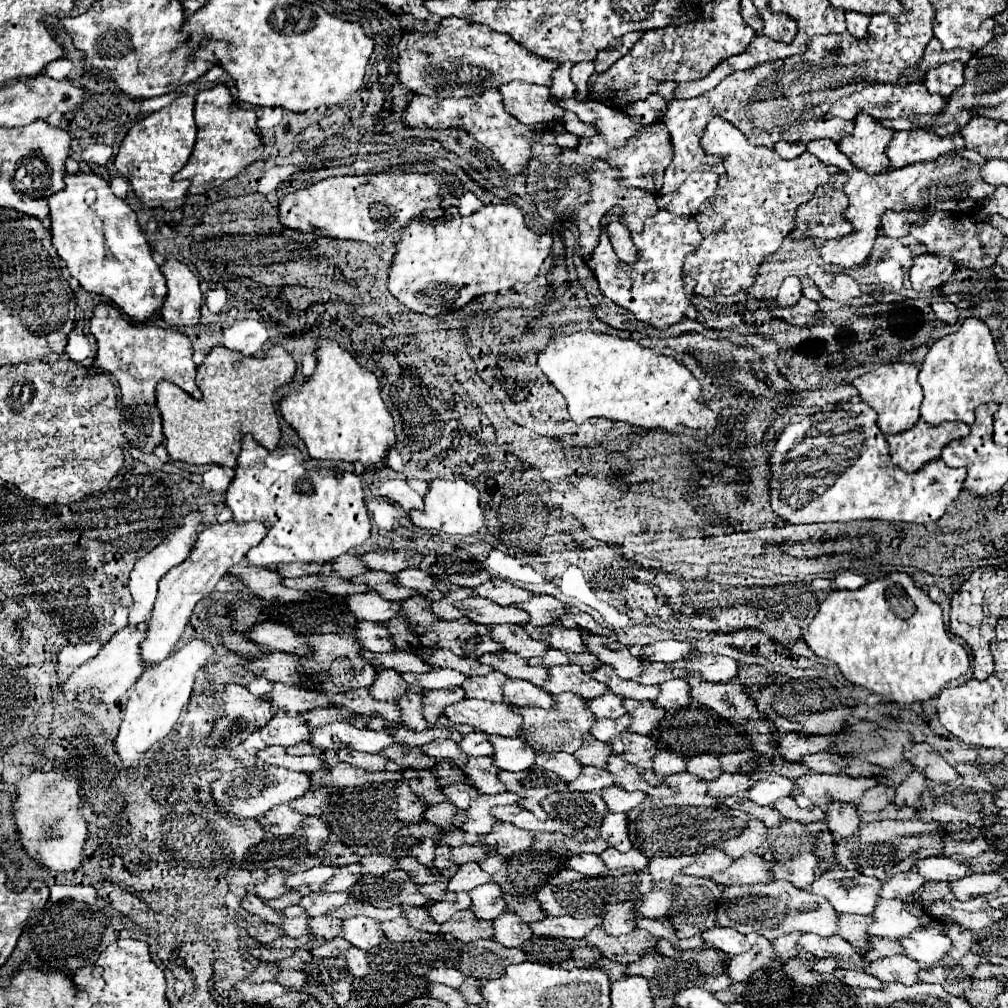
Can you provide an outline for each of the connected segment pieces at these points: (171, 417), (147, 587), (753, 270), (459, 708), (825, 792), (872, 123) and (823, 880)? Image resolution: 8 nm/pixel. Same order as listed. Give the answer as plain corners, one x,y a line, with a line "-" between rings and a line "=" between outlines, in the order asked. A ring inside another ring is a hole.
274,344
262,358
216,346
196,370
196,386
202,392
200,400
194,400
176,384
162,380
156,386
156,408
162,416
170,458
188,464
220,464
234,468
244,434
252,434
262,446
276,448
280,442
280,426
274,410
274,390
290,382
294,372
296,362
280,344
=
188,514
182,522
182,526
178,530
174,530
166,540
162,540
150,554
146,554
144,558
140,558
132,572
130,572
130,592
132,592
132,598
134,598
134,608
130,612
130,618
128,618
128,624
142,624
150,618
152,614
152,606
154,606
154,600
156,600
156,590
158,590
158,582
160,578
176,564
180,564
186,556
188,556
188,550
192,550
196,538
198,538
198,524
200,524
200,514
=
712,118
708,122
708,126
704,128
704,136
700,138
700,144
704,154
720,156
724,160
726,174
719,177
718,192
715,196
708,198
694,216
700,232
704,234
704,242
684,258
684,274
696,280
698,294
702,296
716,296
716,294
730,296
754,284
754,278
758,274
756,266
764,262
766,256
776,252
786,234
794,228
796,208
808,202
820,184
828,182
830,174
836,172
836,166
826,166
810,152
804,152
802,156
792,160
782,160
774,150
752,146
746,140
746,136
736,126
728,124
724,118
=
470,698
448,706
444,716
448,716
454,724
470,724
478,732
500,736
520,736
524,722
512,704
=
806,774
794,780
792,796
800,808
826,806
830,802
860,802
864,792
878,784
878,778
852,778
848,774
=
858,114
854,118
854,132
846,134
838,142
838,148
860,170
868,174
878,174
890,166
890,158
886,156
890,134
892,130
882,126
880,120
868,114
=
834,868
818,876
812,884
812,892
828,898
840,914
870,916
878,902
878,892
884,880
852,872
846,868

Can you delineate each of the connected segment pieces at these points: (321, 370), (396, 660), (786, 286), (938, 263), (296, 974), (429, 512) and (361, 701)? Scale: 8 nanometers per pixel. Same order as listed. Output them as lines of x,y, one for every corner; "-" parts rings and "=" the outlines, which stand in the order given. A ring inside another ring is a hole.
318,338
314,356
316,356
314,374
308,376
298,390
292,390
280,400
280,412
284,420
304,440
310,458
362,462
366,468
378,464
380,460
384,460
386,450
396,444
396,434
394,434
394,420
380,398
380,384
376,374
360,366
354,360
354,356
348,350
344,350
334,338
=
364,652
364,658
372,662
374,668
394,668
398,672
430,672
434,670
428,662
424,662
420,656
412,652
390,652
390,654
376,654
376,652
=
788,276
788,278
784,278
784,282
782,282
780,290
778,290
778,304
780,304
780,306
796,304
796,300
800,298
800,294
802,294
800,278
=
926,252
916,256
910,270
910,282
916,290
932,290
942,286
952,276
954,268
956,262
952,262
952,258
=
280,970
280,974
274,978
276,982
282,982
288,990
302,990
306,984
306,974
302,970
=
462,478
454,480
430,480
428,494
424,498
424,510
410,510
410,520
428,530
440,530
446,534
476,534
484,526
484,512
480,508
478,490
=
360,688
360,690
348,690
340,694
330,694
330,702
338,708
346,708
354,714
366,714
366,716
380,716
392,722
402,720
402,710
394,702
382,702
376,700
370,690

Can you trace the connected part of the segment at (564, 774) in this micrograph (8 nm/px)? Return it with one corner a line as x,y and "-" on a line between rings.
542,752
540,758
536,758
536,766
544,768
544,770
550,770
554,774
558,774
558,778
562,780
576,780
582,772
582,764
568,752

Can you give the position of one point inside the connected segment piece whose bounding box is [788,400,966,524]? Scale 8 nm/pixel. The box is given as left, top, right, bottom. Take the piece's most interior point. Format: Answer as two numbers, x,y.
874,487

